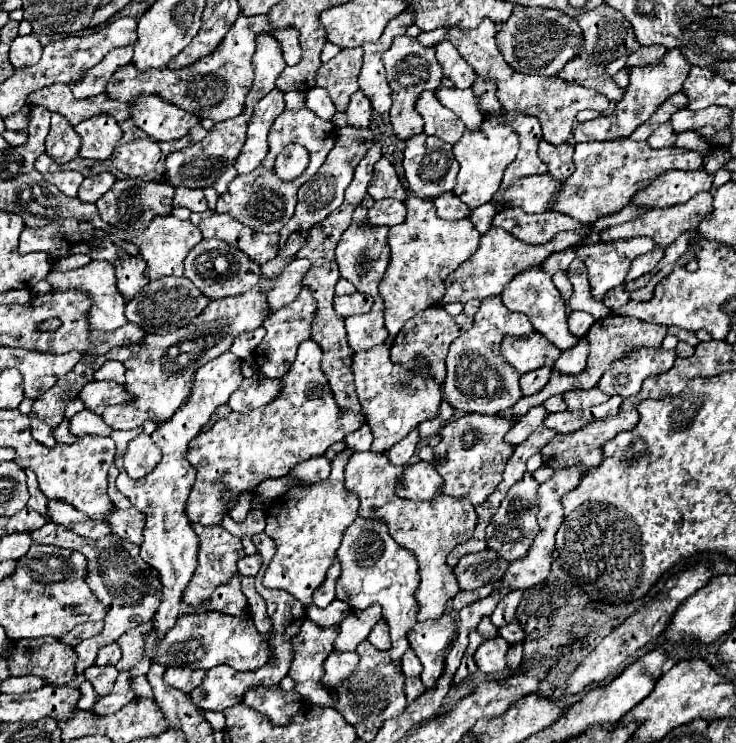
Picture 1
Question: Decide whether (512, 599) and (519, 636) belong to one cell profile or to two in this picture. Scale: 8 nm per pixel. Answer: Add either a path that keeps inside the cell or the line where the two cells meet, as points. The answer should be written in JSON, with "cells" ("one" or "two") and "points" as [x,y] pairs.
{"cells":"two","points":[[499,629],[505,627],[505,624],[508,624],[509,622],[512,622],[516,619]]}

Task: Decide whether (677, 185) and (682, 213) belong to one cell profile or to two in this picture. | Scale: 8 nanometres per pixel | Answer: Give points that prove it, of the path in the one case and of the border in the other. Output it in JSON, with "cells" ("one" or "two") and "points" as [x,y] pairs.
{"cells":"two","points":[[650,209],[668,208],[677,204],[684,204],[693,199],[693,196],[696,196],[699,192],[709,191]]}

